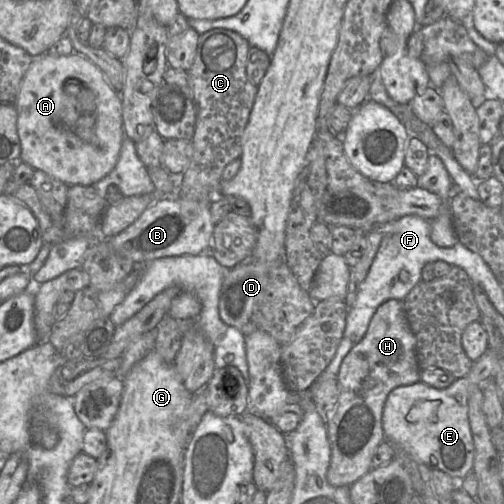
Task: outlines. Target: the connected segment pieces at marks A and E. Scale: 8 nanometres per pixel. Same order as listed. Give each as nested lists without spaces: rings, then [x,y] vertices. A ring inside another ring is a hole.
[[[73,51],[68,55],[47,52],[34,57],[21,82],[15,107],[21,144],[20,160],[34,169],[42,170],[68,185],[92,185],[115,167],[125,136],[121,96],[98,67],[84,56]],[[69,78],[76,80],[68,81],[77,84],[79,81],[88,89],[84,92],[86,101],[82,103],[90,108],[82,124],[75,122],[76,107],[82,105],[64,90]],[[72,129],[84,130],[95,142],[87,142]]]
[[[488,349],[474,361],[467,375],[455,379],[447,388],[437,389],[418,381],[390,391],[382,413],[385,440],[410,453],[431,469],[441,470],[456,481],[473,470],[475,447],[468,418],[470,386],[494,379],[499,355]]]

